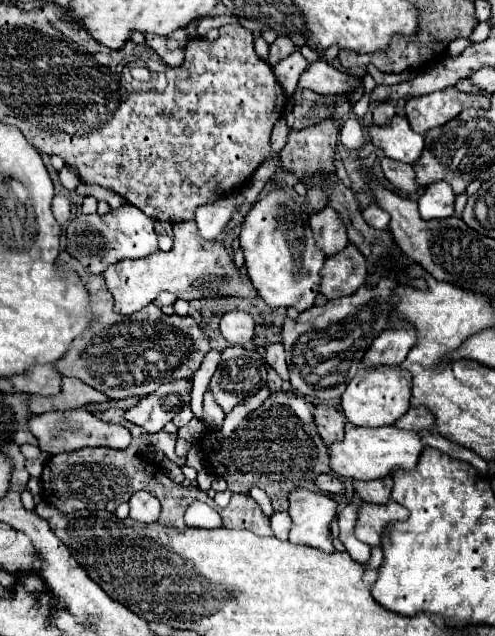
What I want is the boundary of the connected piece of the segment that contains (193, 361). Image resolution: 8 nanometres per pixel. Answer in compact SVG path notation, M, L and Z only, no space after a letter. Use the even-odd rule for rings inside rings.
M67 251L59 255L61 263L67 263L79 271L79 277L91 291L91 305L95 321L91 327L75 339L63 359L57 361L59 371L67 377L77 377L87 385L103 391L109 399L145 397L159 389L165 381L193 377L209 353L209 335L191 315L165 315L155 303L147 305L145 311L137 311L131 317L113 313L113 295L105 289L103 275L89 275L89 271L77 263Z

